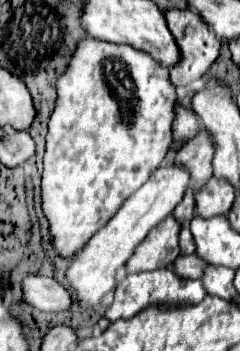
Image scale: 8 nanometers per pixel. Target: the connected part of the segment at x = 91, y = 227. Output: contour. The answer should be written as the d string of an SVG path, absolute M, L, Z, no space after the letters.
M86 36L84 40L80 40L80 44L76 44L76 50L66 66L66 72L60 74L60 80L56 80L56 108L48 120L48 136L46 136L46 154L44 154L44 174L42 174L42 210L50 222L50 232L52 232L52 244L56 246L58 254L62 256L70 256L76 254L90 238L92 234L96 234L96 230L100 230L122 206L122 202L132 196L132 192L136 192L136 188L140 188L150 174L160 166L162 158L166 156L170 144L172 144L172 120L174 120L174 104L176 104L176 90L168 80L168 70L152 60L152 56L148 56L148 52L140 52L132 46L124 46L124 44L108 44L104 40L96 40Z

